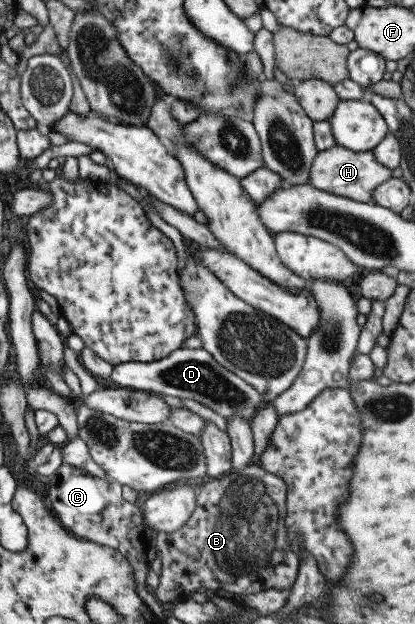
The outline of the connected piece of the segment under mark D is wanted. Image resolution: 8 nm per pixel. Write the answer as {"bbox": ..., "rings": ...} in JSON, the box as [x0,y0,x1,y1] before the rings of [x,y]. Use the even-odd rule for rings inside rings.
{"bbox":[110,346,266,419],"rings":[[[182,346],[172,351],[166,358],[149,363],[119,363],[114,366],[110,378],[121,388],[194,399],[226,419],[233,419],[235,416],[251,419],[266,403],[252,385],[215,361],[215,358],[202,347],[189,349]]]}

